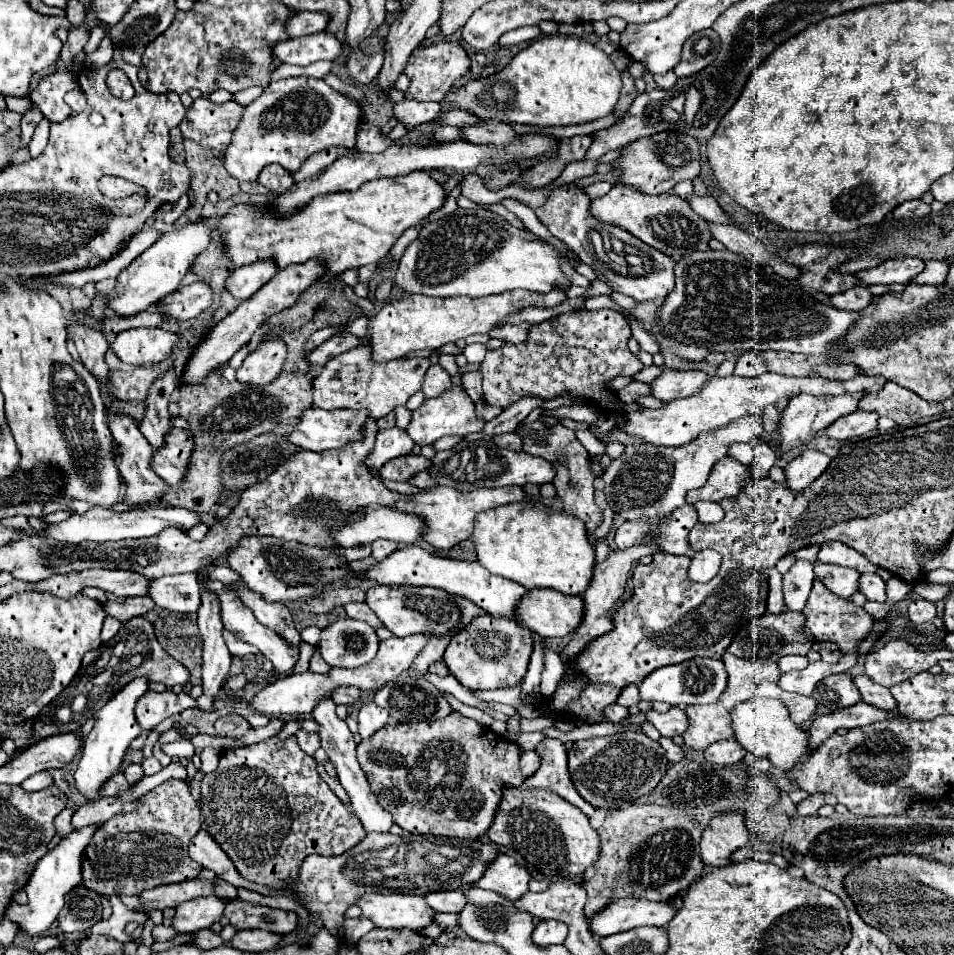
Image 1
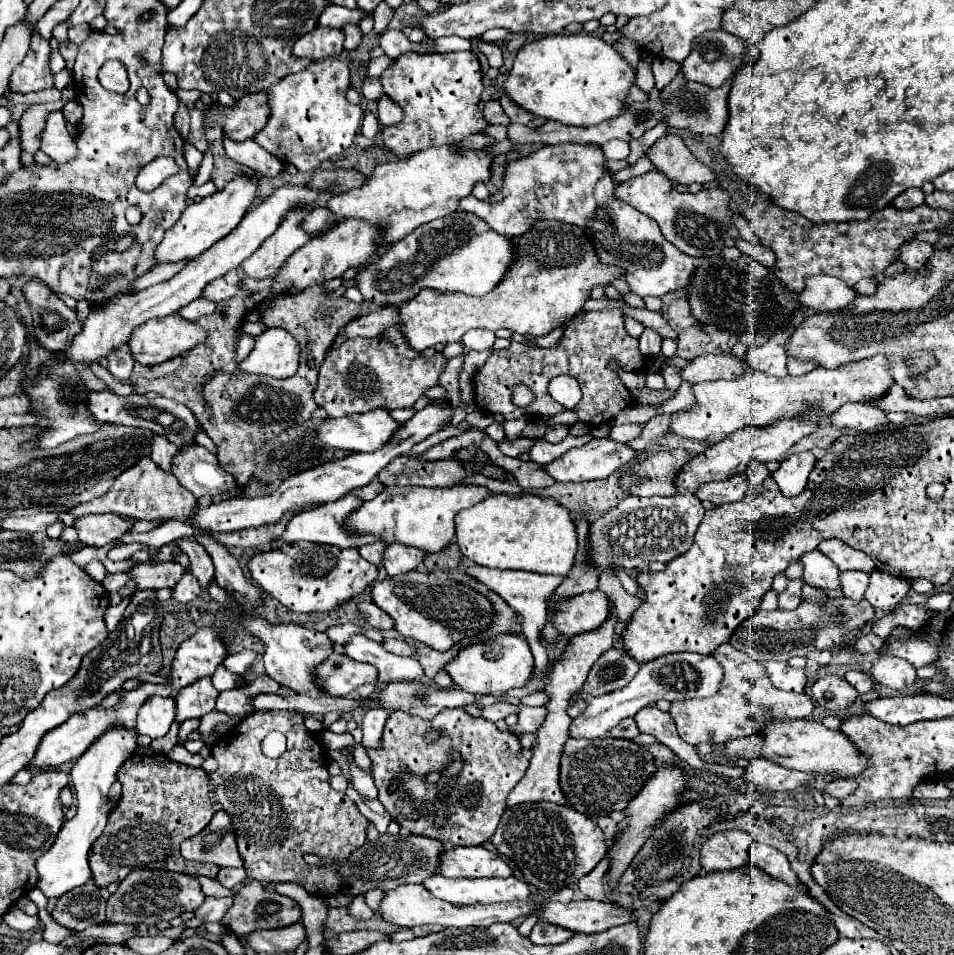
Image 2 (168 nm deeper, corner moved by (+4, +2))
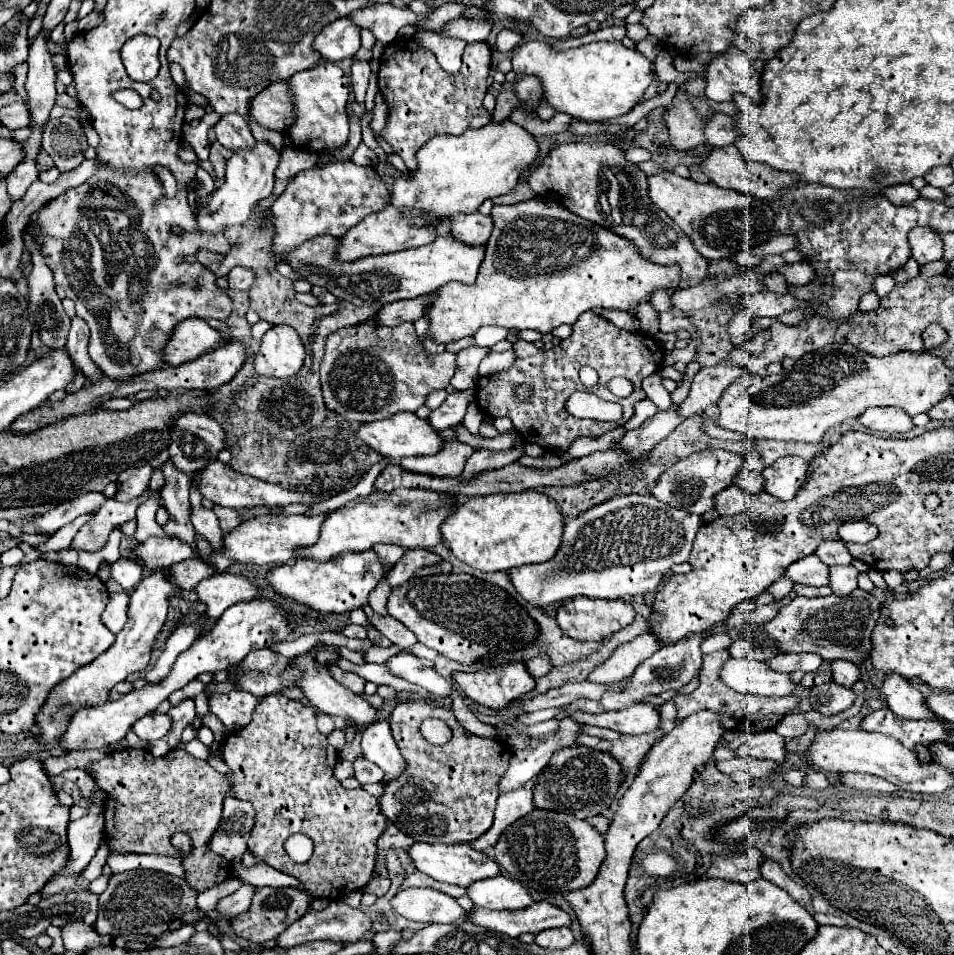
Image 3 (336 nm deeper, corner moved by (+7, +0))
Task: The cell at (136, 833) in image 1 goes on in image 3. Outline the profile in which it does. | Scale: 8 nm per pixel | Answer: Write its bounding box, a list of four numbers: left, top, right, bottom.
[85,748,233,892]

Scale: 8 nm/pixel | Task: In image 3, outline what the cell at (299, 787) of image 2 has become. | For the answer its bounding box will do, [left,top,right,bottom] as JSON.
[223,694,389,900]

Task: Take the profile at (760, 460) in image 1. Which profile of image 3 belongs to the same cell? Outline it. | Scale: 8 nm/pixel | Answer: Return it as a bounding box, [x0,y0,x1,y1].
[733,470,763,496]

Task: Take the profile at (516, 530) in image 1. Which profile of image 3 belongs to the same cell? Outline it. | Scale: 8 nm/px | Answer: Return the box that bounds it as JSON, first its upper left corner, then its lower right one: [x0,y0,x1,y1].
[441,490,563,572]

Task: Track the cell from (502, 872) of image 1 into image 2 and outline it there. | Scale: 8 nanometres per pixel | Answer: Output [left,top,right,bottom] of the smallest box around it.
[440,846,512,878]

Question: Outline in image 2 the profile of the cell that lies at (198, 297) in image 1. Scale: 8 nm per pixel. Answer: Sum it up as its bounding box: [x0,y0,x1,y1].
[202,278,238,302]

